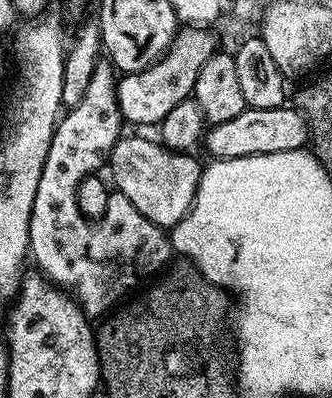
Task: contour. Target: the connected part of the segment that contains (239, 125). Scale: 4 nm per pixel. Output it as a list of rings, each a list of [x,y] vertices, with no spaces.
[[[247,107],[236,119],[228,119],[205,130],[204,142],[211,158],[227,161],[237,157],[253,157],[255,153],[279,153],[301,149],[307,144],[308,130],[305,116],[297,108],[251,109]]]

